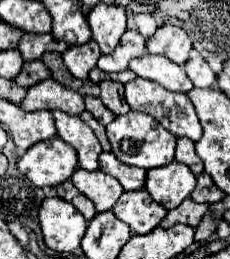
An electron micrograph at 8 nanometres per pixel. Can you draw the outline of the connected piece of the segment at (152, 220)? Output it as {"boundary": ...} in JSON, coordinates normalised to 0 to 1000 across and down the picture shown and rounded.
{"boundary":[[[630,726],[587,741],[535,741],[483,811],[517,849],[561,865],[578,903],[657,896],[700,865],[700,849],[726,826],[726,811],[700,788],[657,772]]]}

